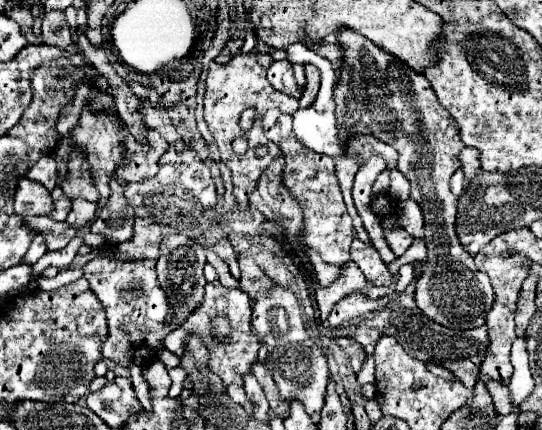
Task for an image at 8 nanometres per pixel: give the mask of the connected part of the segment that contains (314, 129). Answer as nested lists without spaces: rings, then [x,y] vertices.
[[[292,44],[286,52],[288,52],[288,60],[290,60],[292,64],[314,64],[314,66],[320,68],[321,73],[321,85],[316,102],[314,102],[310,108],[298,110],[298,112],[294,114],[294,134],[296,134],[296,138],[298,138],[304,146],[312,148],[314,152],[322,152],[322,154],[328,154],[328,156],[332,156],[332,158],[342,158],[342,156],[346,156],[346,144],[340,142],[340,136],[338,136],[338,132],[336,132],[336,116],[334,116],[334,108],[336,108],[336,106],[334,106],[334,100],[332,100],[332,88],[334,88],[336,80],[334,80],[332,64],[330,64],[326,58],[318,56],[316,52],[312,52],[310,48],[306,48],[306,44]]]

